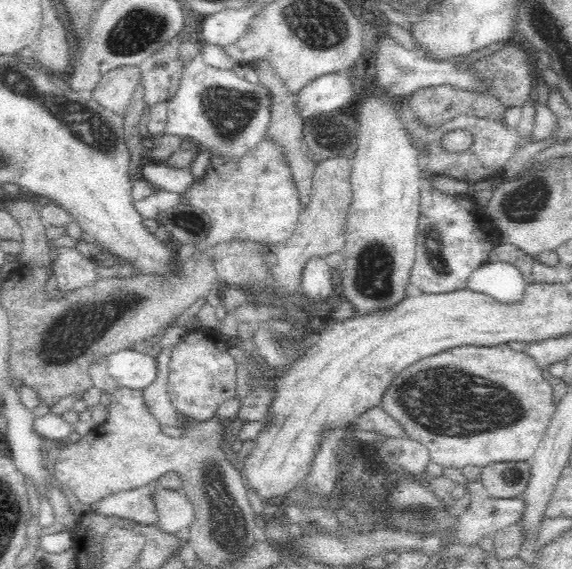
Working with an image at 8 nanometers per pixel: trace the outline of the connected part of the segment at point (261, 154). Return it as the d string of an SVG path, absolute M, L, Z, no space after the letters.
M262 138L258 146L240 158L228 158L220 152L210 154L204 176L198 178L186 194L186 204L202 210L212 220L212 232L198 246L198 252L232 240L248 240L262 246L286 242L296 232L302 214L286 148L274 138Z

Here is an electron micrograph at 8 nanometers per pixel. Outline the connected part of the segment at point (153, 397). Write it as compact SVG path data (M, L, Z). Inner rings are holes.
M158 348L162 350L162 354L156 356L156 366L158 366L158 378L156 382L152 382L148 388L144 388L140 394L142 394L142 408L150 414L154 414L154 418L168 430L170 426L178 428L178 426L184 426L184 422L176 416L176 410L172 406L172 398L168 394L168 364L170 364L170 356L172 356L172 350L164 350L164 348Z

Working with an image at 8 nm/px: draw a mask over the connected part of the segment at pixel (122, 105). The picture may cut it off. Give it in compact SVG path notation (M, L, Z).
M138 66L114 68L100 78L100 82L92 92L92 98L100 102L104 108L122 116L126 112L128 102L132 100L134 88L140 84L140 78L142 78L142 68Z

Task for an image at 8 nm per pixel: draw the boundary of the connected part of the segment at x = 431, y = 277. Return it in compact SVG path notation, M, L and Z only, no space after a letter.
M434 186L420 188L420 218L418 218L418 238L416 238L416 262L412 268L412 286L420 288L422 294L450 294L468 288L468 278L480 264L488 264L490 252L500 244L500 234L494 230L486 208L480 206L470 196L450 196L442 194Z

